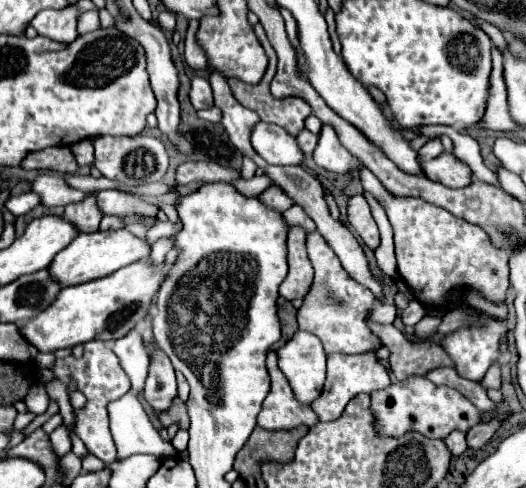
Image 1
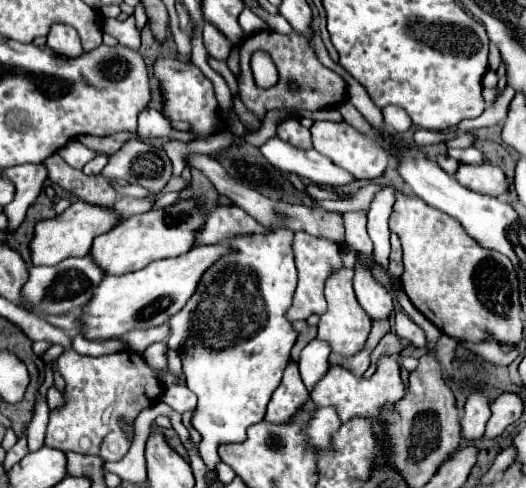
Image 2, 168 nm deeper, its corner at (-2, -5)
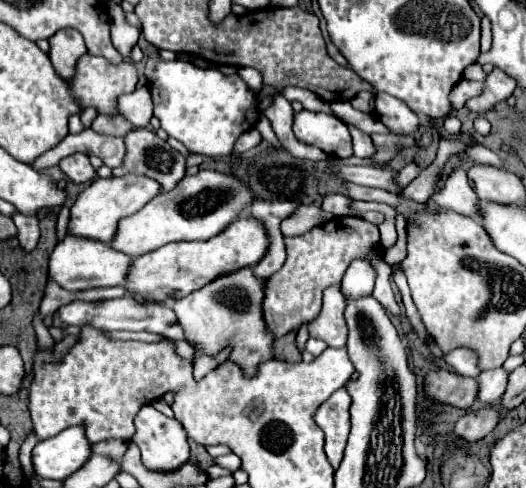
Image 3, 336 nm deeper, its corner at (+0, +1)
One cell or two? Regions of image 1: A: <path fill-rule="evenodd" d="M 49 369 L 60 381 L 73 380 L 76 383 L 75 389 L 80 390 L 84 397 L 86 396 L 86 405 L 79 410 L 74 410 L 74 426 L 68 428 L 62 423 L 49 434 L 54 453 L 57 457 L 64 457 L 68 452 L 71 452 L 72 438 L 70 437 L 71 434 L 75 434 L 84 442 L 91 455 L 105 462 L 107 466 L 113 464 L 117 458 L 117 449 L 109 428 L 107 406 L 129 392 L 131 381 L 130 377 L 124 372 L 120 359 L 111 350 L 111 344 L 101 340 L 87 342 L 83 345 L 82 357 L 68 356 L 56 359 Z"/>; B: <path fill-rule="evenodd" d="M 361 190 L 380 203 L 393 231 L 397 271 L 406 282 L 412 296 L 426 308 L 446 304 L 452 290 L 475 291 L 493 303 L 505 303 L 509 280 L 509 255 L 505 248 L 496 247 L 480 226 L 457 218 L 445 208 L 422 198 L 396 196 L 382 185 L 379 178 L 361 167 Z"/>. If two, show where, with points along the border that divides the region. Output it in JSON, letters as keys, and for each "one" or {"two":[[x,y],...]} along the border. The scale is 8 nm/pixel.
{"A":"one","B":"one"}

